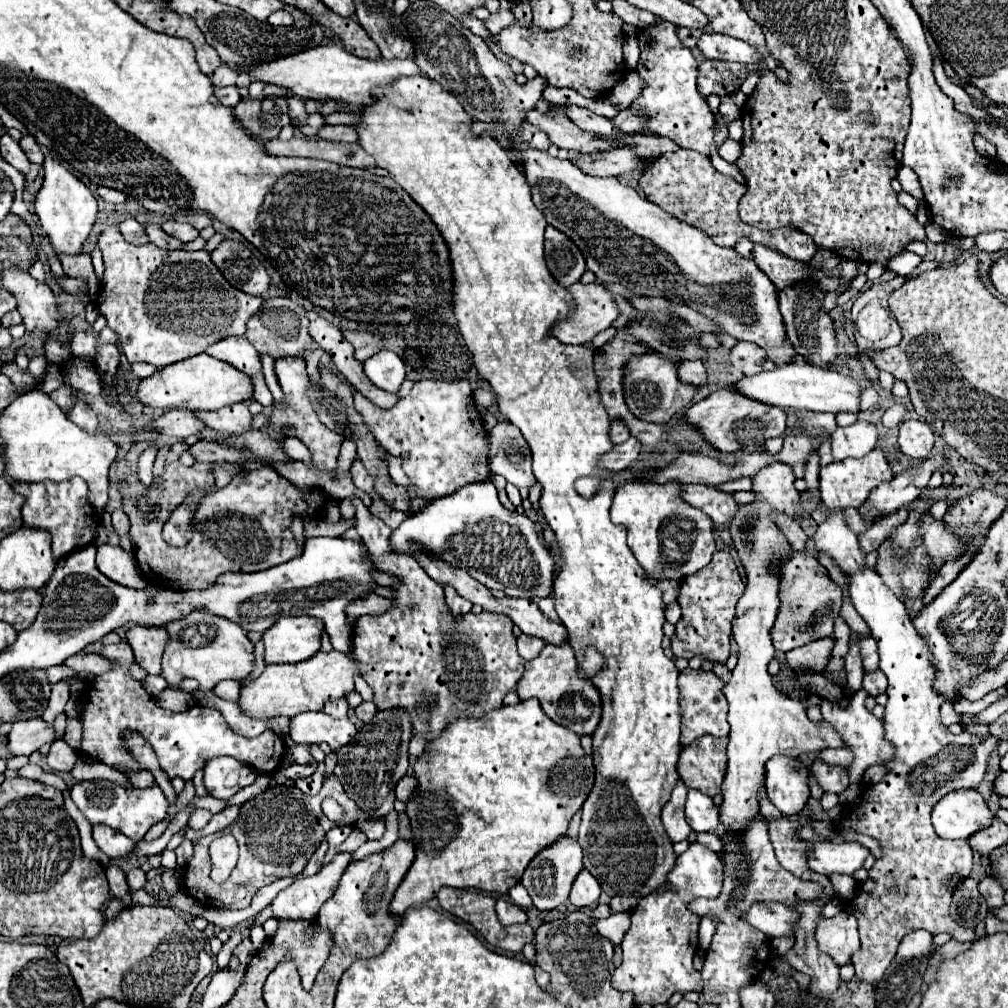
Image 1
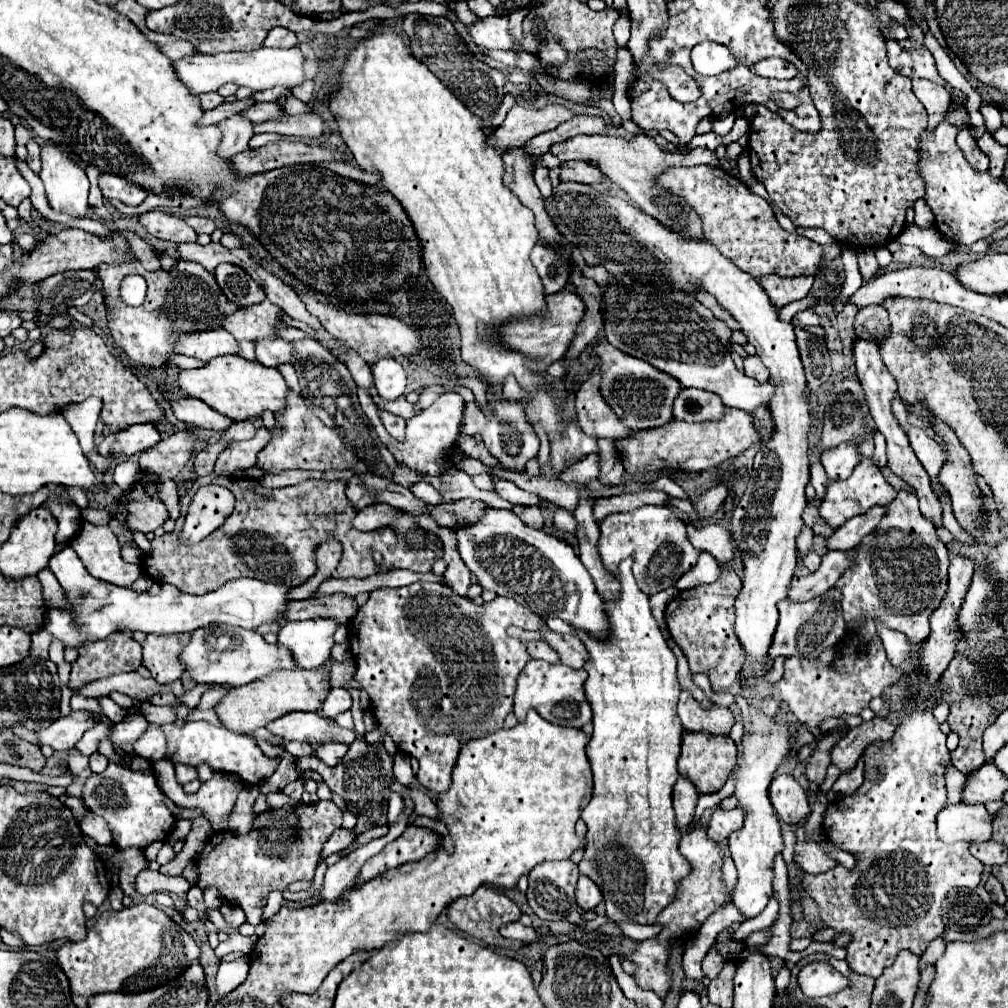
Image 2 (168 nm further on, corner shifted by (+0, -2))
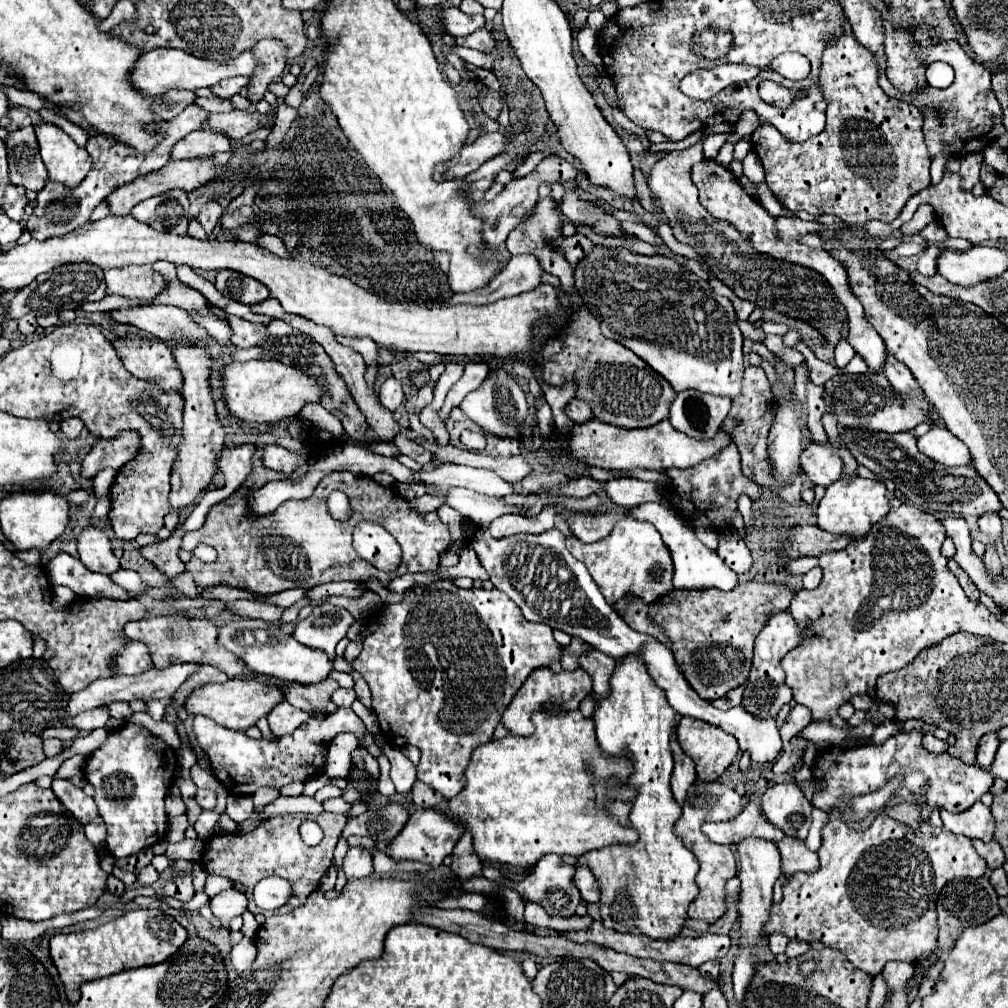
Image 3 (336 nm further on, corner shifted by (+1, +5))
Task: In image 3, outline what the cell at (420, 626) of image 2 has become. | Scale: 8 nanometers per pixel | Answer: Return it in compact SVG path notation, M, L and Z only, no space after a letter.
M445 579L445 581L437 581L431 583L429 587L413 587L409 591L405 591L405 597L401 603L393 603L393 605L385 605L379 613L379 629L373 635L367 635L363 639L363 651L359 653L359 657L353 661L353 671L361 673L361 677L365 679L365 683L371 689L371 697L373 697L373 711L379 717L379 725L381 725L381 735L389 745L415 745L421 751L421 761L417 765L417 779L427 783L429 787L433 787L435 791L443 793L445 799L455 797L455 793L459 793L465 785L465 767L469 765L471 753L473 749L477 749L479 745L491 741L493 731L497 727L497 723L501 721L503 711L507 709L507 705L511 703L511 699L515 697L515 693L519 691L519 687L525 683L525 679L531 675L533 669L541 669L541 667L549 667L555 659L561 661L563 649L557 645L557 641L553 639L553 631L549 625L545 623L531 623L527 621L521 613L519 607L509 601L509 597L499 591L499 589L459 589L453 585L453 581Z

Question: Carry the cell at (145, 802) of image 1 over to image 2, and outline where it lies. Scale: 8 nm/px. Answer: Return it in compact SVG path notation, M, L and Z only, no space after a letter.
M110 762L102 774L92 774L82 790L82 802L92 812L102 816L112 830L118 848L146 848L150 842L164 842L174 826L174 816L162 800L162 790L152 772L134 772L126 766Z

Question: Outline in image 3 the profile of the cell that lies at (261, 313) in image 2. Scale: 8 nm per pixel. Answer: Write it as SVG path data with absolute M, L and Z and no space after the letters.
M159 261L159 263L153 263L153 269L167 279L167 289L163 289L161 297L155 299L155 303L175 305L175 307L181 307L181 309L187 309L187 311L193 309L193 311L209 311L209 313L213 313L213 305L209 305L199 291L183 285L177 279L175 265L171 265L167 261Z

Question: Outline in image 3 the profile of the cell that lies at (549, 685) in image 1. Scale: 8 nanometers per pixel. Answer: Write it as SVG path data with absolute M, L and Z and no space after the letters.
M535 669L531 677L523 683L523 687L517 691L513 701L509 703L509 709L503 713L501 723L509 733L529 737L533 733L533 723L531 723L533 711L547 711L547 713L575 711L581 699L585 699L589 693L591 693L591 677L583 669L561 671L561 673L553 673L551 669Z

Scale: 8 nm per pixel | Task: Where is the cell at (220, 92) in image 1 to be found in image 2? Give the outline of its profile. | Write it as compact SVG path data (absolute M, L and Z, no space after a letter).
M208 92L208 94L202 94L200 96L200 102L202 102L202 108L204 110L212 110L212 108L220 106L224 102L224 98L218 92Z

